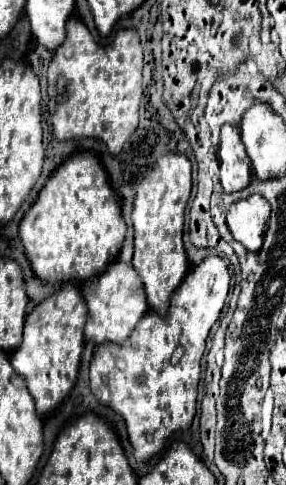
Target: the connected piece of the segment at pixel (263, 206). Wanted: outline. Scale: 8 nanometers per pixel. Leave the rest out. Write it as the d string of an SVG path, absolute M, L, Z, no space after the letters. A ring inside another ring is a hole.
M260 195L240 199L230 207L226 223L234 239L242 243L248 253L256 253L262 247L270 223L270 203Z

